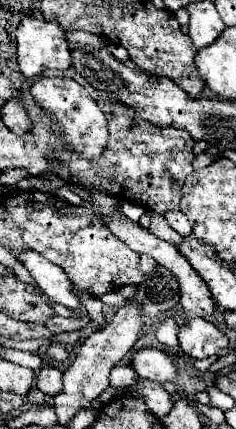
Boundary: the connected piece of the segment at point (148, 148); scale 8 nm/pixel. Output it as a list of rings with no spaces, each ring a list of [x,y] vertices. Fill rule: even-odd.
[[[85,83],[83,87],[95,99],[99,109],[107,115],[109,143],[107,143],[107,151],[103,151],[103,155],[97,161],[85,161],[79,159],[79,155],[63,157],[65,161],[69,159],[67,165],[71,167],[73,181],[77,185],[93,183],[97,189],[115,195],[119,201],[129,201],[157,213],[179,209],[183,181],[193,171],[191,149],[195,141],[191,139],[191,135],[175,127],[155,127],[139,119],[139,115],[135,115],[133,109],[115,103],[101,91],[97,93],[97,89],[93,89],[89,83]]]

